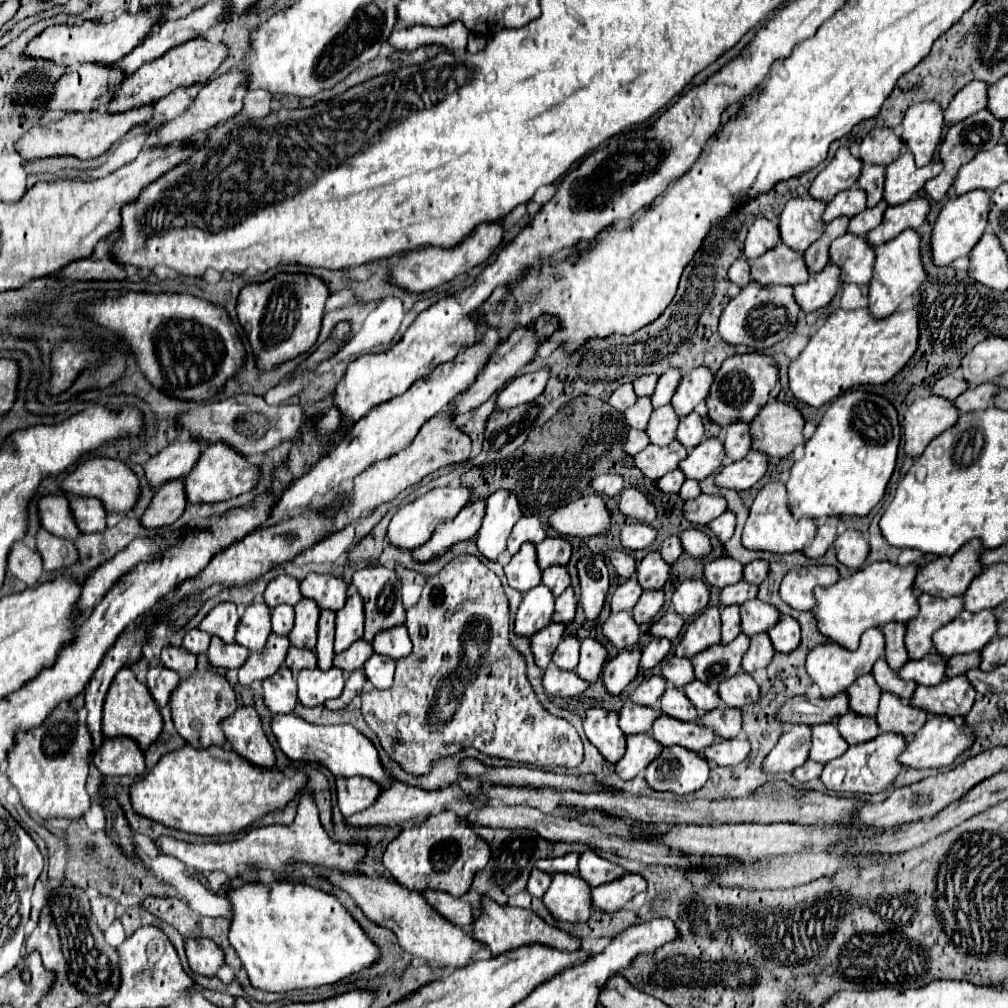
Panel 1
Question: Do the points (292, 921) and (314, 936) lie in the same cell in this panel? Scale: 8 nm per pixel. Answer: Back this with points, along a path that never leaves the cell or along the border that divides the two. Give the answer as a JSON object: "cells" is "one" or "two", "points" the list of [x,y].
{"cells":"one","points":[[298,935]]}

